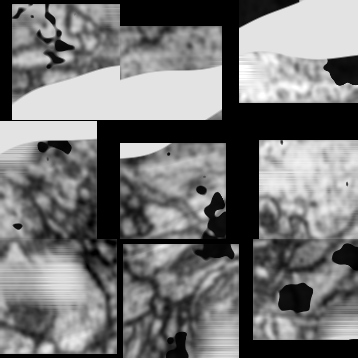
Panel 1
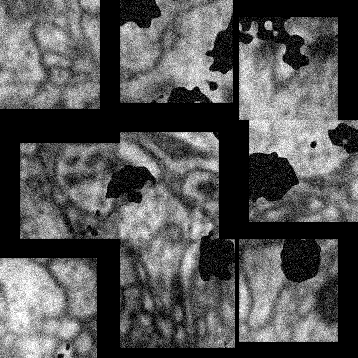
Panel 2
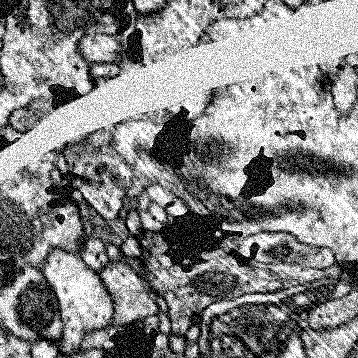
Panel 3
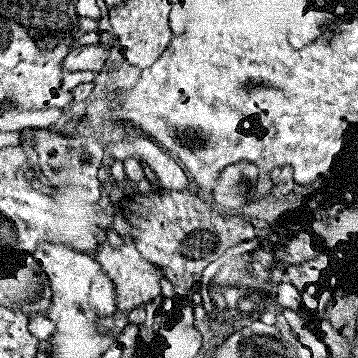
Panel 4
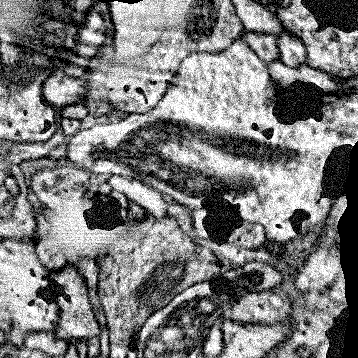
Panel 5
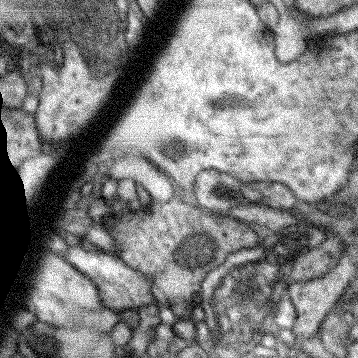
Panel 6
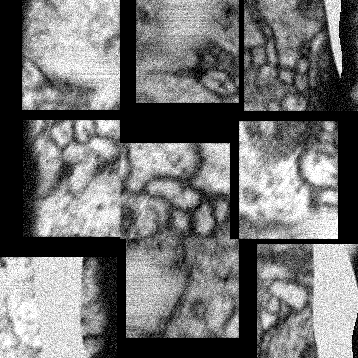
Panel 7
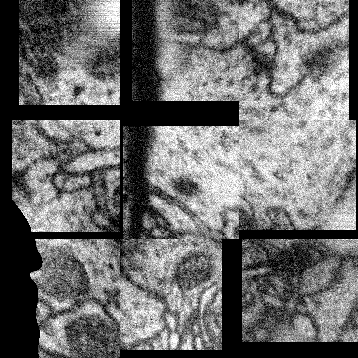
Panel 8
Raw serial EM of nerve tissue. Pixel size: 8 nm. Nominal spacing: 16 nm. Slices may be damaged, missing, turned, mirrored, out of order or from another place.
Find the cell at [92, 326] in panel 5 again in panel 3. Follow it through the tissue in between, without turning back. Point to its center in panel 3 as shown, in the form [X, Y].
[134, 300]

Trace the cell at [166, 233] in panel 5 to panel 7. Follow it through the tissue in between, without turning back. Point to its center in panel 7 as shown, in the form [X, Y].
[293, 357]

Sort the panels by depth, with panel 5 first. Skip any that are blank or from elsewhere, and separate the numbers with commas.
5, 7, 3, 2, 6, 4, 8, 1

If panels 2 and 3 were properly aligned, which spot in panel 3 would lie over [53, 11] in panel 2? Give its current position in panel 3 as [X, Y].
[105, 21]

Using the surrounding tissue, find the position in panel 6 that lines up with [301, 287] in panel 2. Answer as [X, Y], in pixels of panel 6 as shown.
[348, 314]

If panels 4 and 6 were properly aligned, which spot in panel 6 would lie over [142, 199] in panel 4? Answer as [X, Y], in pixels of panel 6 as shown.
[130, 217]

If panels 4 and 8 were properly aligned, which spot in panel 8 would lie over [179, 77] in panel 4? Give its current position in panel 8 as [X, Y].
[164, 137]

